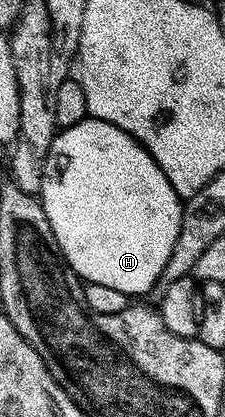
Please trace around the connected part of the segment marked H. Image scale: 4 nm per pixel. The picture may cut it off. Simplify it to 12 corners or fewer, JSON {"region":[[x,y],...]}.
{"region":[[59,129],[43,210],[84,282],[159,285],[184,202],[137,139]]}

